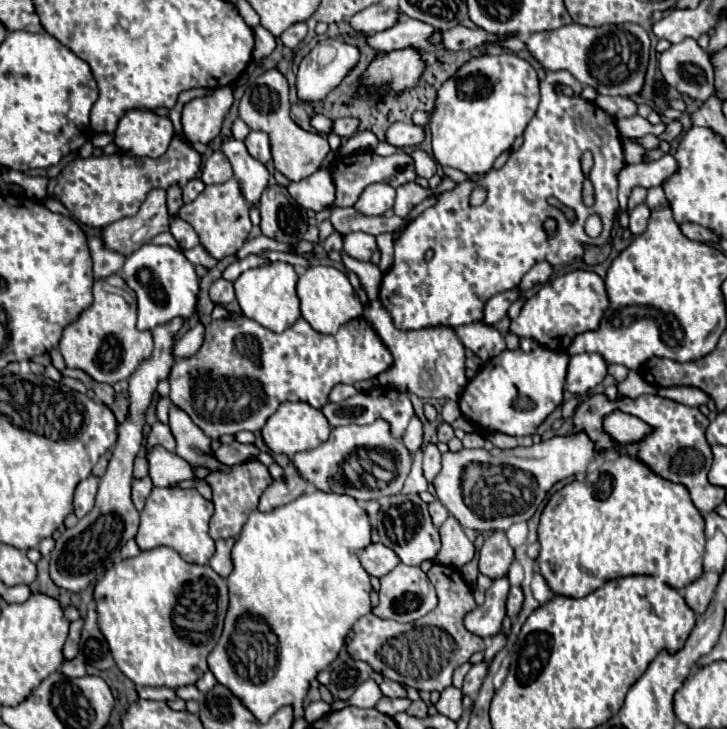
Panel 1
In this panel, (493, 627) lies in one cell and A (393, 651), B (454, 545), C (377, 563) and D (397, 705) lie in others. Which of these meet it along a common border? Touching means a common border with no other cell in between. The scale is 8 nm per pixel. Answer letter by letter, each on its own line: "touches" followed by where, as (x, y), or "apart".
A: touches (468, 629)
B: apart
C: apart
D: apart

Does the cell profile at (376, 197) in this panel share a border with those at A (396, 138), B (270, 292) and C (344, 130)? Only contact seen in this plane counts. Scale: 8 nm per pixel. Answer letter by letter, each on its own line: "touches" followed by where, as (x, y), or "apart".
A: apart
B: apart
C: apart

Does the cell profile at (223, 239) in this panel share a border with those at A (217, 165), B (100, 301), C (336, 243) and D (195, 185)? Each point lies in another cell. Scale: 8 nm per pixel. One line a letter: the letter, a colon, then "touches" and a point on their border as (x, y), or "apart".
A: touches (219, 183)
B: apart
C: apart
D: touches (197, 196)

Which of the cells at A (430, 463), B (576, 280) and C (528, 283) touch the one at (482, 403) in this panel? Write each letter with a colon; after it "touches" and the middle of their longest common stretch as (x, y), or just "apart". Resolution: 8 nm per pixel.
A: apart
B: touches (551, 349)
C: apart

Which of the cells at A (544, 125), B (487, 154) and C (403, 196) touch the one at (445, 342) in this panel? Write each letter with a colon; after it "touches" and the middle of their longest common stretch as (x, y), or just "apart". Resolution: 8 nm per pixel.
A: touches (409, 329)
B: apart
C: apart

